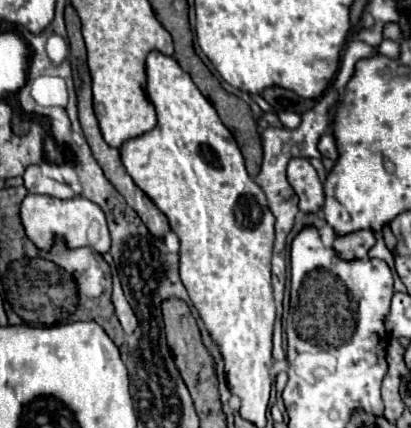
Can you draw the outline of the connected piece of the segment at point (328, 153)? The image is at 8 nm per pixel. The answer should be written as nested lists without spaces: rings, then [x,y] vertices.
[[[325,134],[325,136],[319,140],[319,152],[321,152],[321,156],[325,156],[325,158],[337,160],[337,146],[335,146],[335,140],[333,140],[331,134]]]

